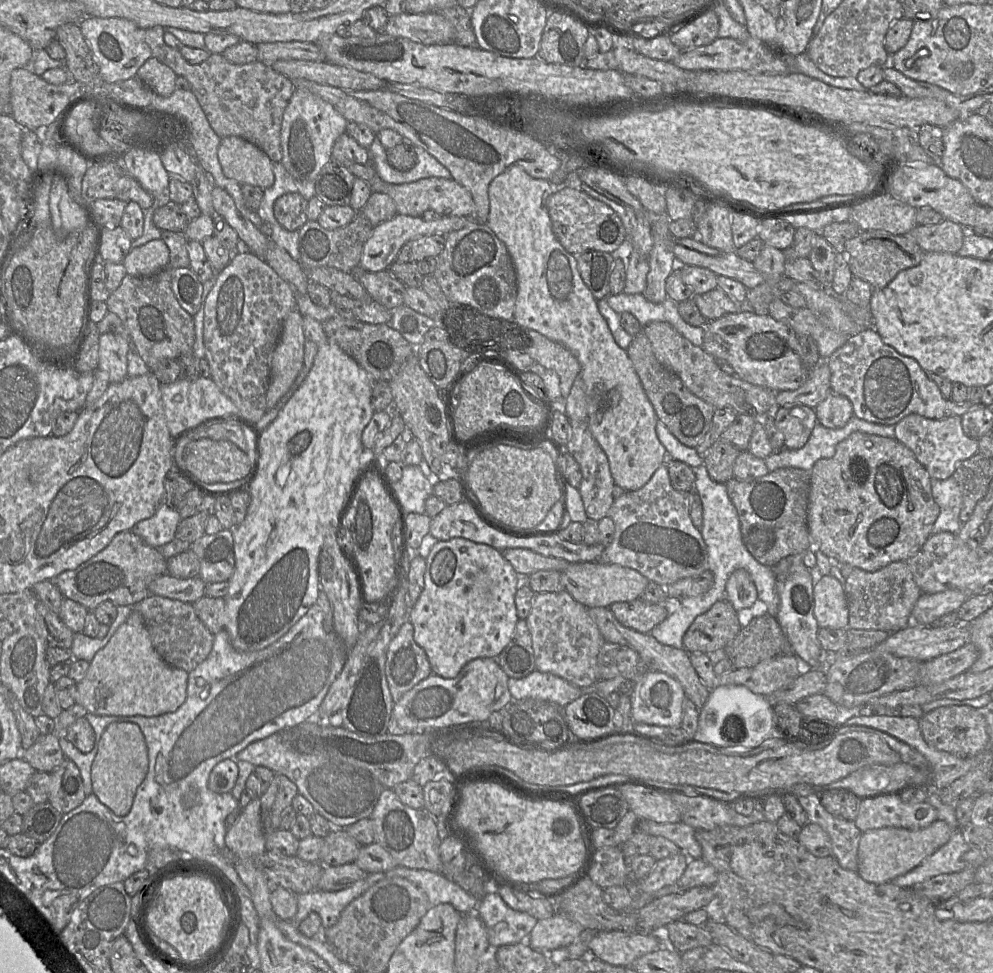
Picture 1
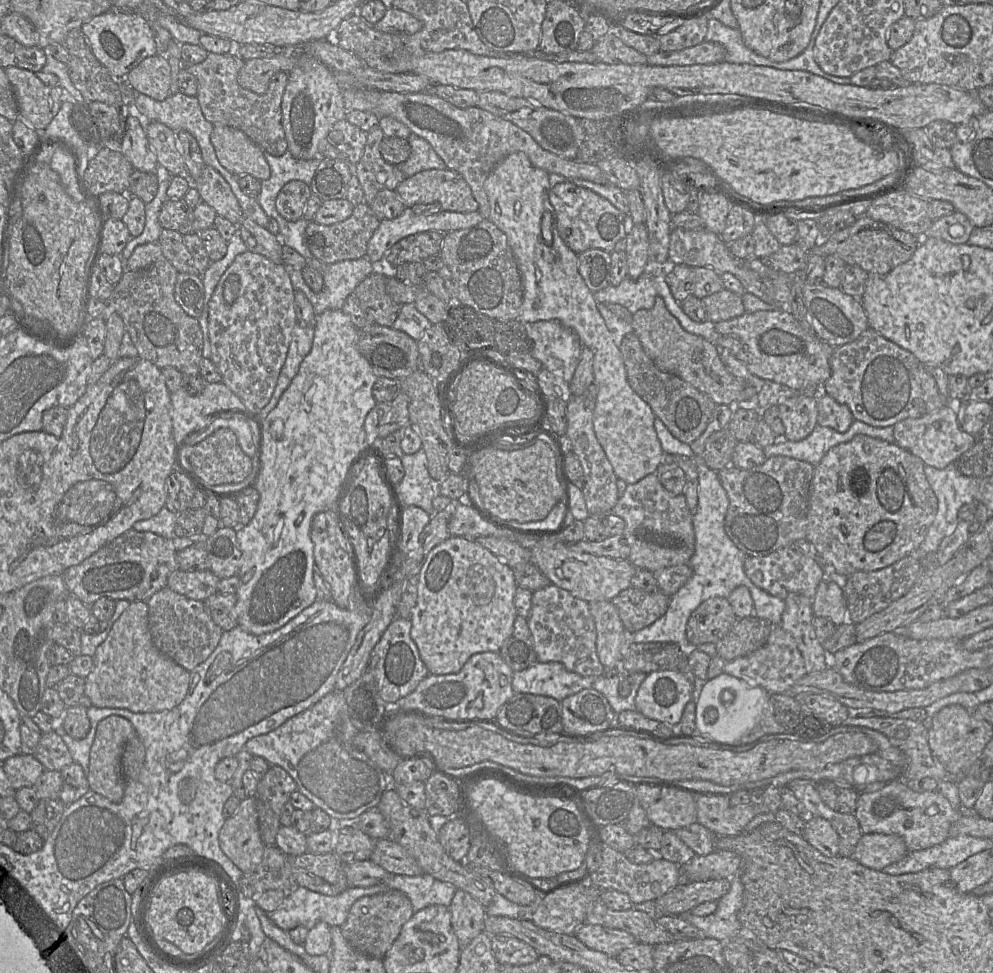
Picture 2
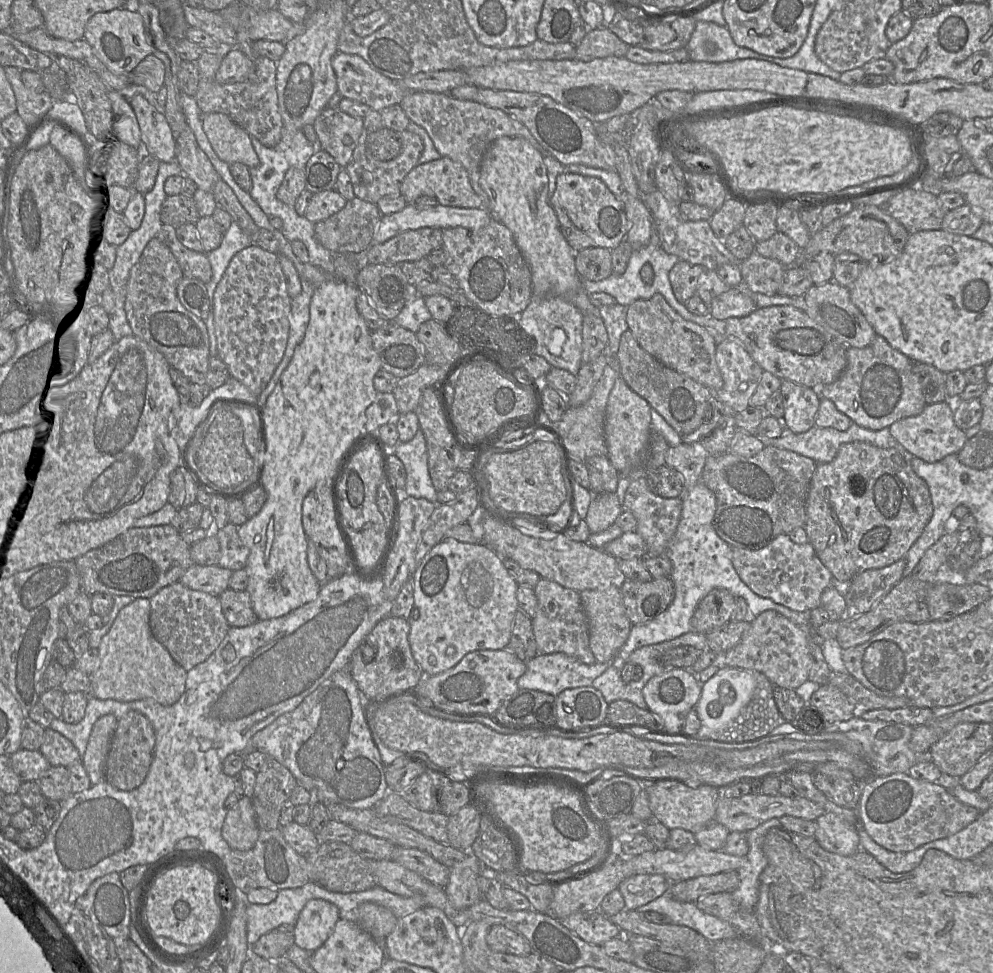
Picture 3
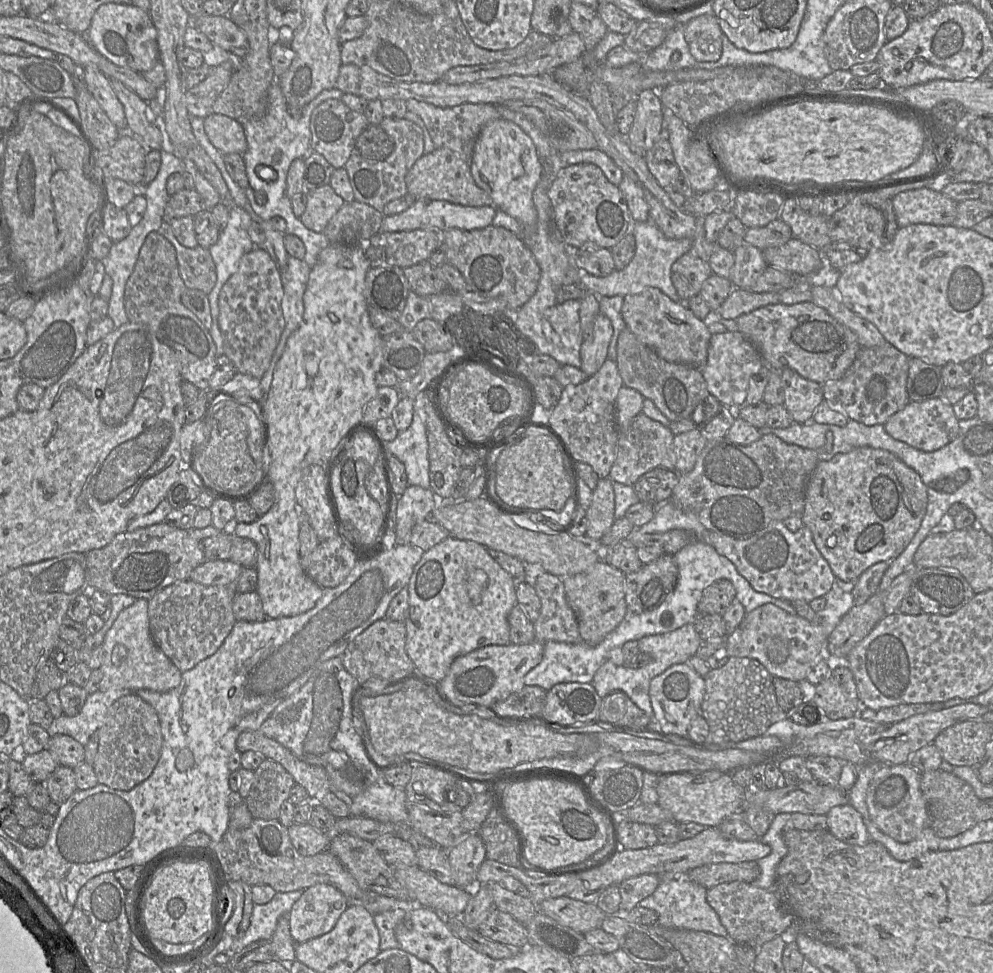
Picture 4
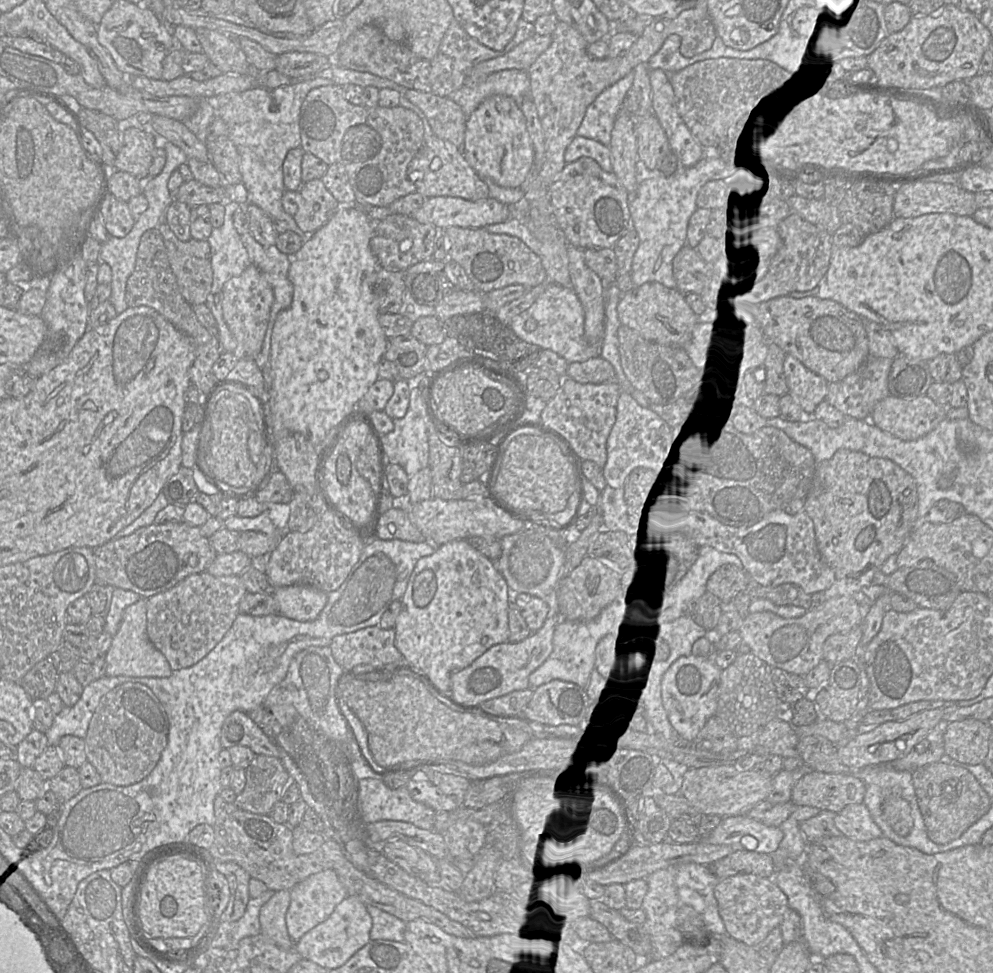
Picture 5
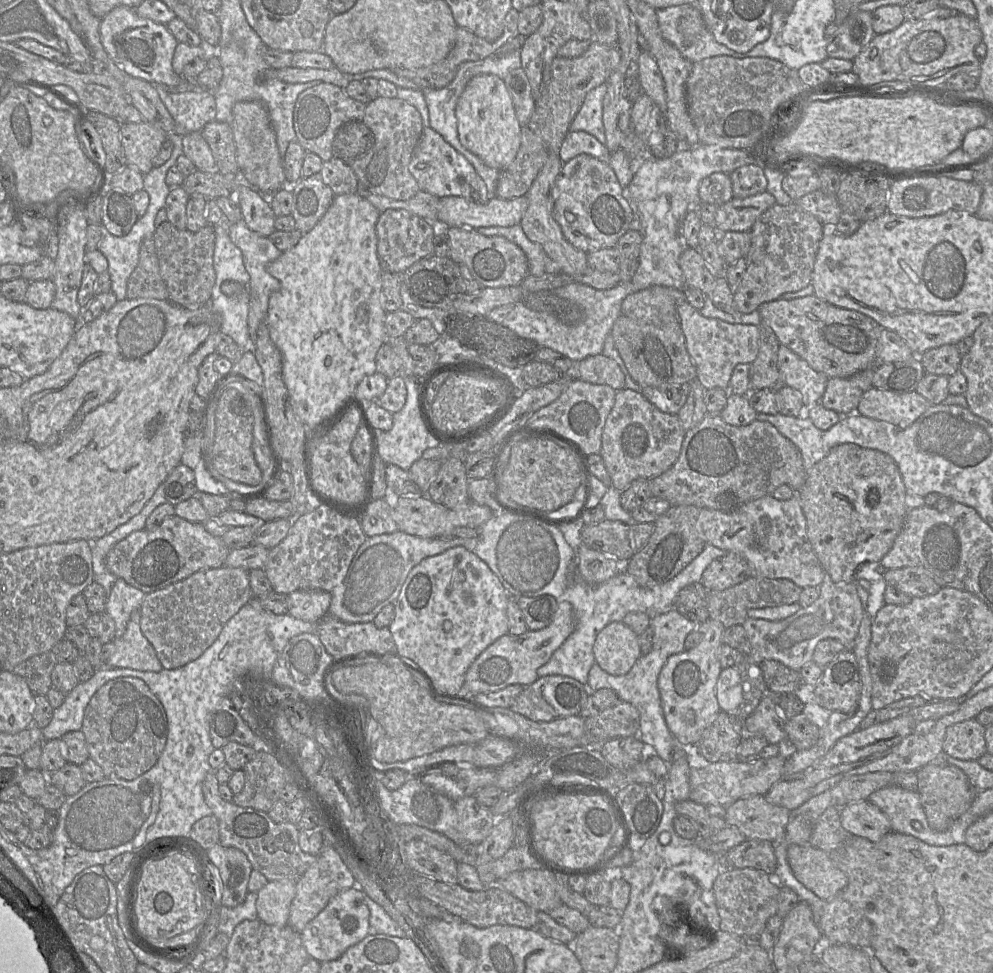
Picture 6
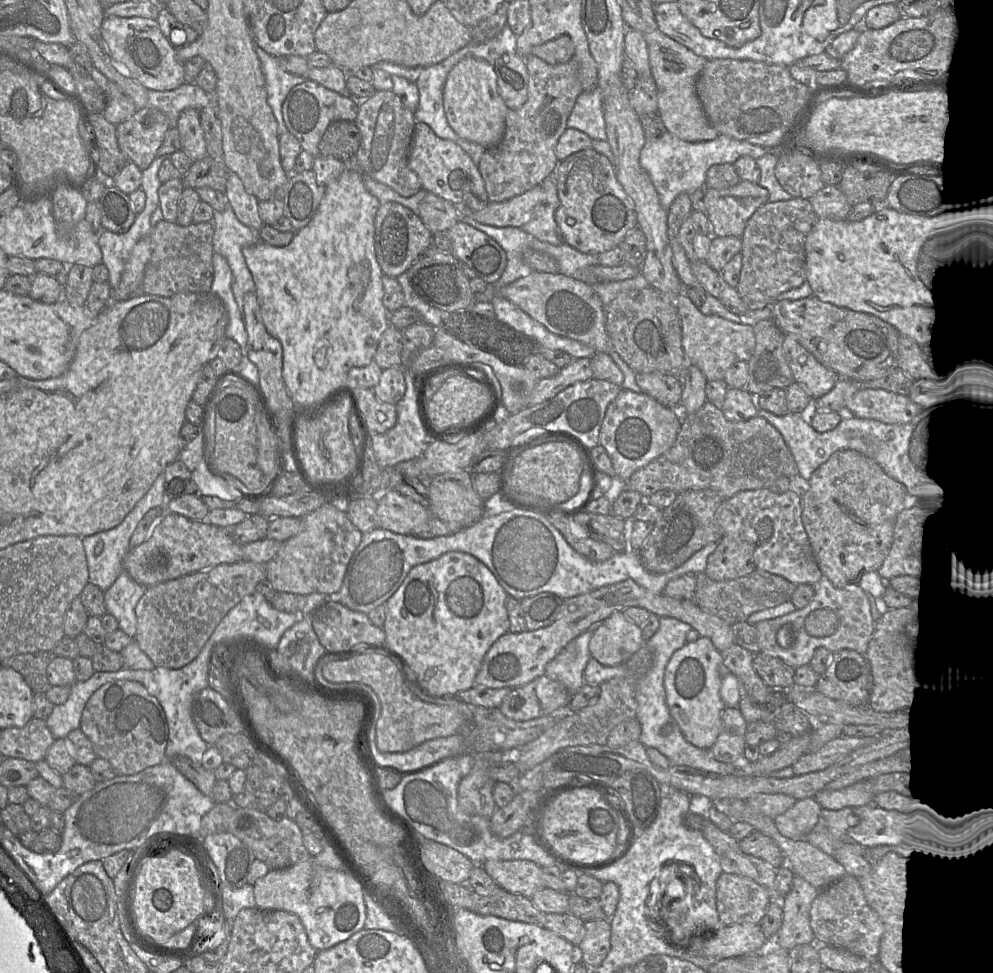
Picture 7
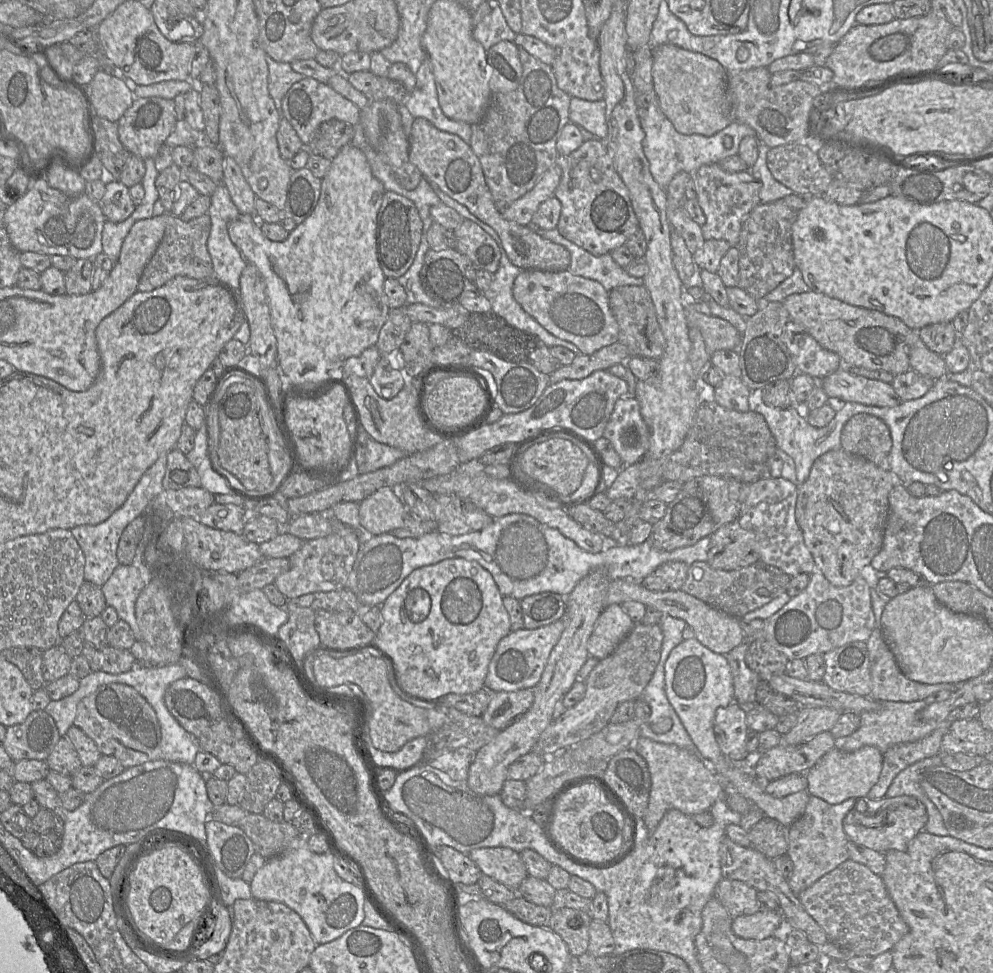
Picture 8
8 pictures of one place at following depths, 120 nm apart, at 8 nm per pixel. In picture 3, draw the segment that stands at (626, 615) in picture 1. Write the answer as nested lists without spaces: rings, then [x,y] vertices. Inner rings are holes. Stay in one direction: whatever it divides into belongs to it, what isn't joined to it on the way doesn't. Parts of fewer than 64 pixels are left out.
[[[671,577],[655,578],[648,582],[620,579],[619,588],[626,614],[632,625],[651,621],[664,612],[674,599]]]

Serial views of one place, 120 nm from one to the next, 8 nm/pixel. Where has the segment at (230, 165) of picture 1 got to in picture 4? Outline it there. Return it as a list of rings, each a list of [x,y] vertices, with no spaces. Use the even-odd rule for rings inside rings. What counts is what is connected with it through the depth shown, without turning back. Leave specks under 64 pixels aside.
[[[211,113],[203,120],[205,133],[221,154],[243,155],[247,141],[242,124],[237,120],[218,113]]]

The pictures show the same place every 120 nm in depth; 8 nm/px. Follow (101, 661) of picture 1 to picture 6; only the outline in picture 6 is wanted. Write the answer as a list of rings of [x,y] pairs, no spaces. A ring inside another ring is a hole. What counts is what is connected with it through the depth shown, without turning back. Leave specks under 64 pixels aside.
[[[140,609],[132,612],[125,633],[114,638],[115,651],[105,666],[143,672],[163,669],[153,646],[141,631],[140,617]]]

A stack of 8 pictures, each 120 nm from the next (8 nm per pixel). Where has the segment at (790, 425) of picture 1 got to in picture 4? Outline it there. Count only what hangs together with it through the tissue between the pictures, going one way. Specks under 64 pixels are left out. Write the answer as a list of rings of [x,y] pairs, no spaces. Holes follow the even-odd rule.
[[[789,368],[779,373],[784,391],[784,407],[793,422],[803,424],[812,421],[815,410],[824,400],[823,386]]]

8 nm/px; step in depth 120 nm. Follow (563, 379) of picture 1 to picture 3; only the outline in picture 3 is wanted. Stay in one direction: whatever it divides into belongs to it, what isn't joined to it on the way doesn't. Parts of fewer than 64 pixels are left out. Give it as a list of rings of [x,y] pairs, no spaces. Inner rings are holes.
[[[531,295],[531,300],[526,309],[518,316],[520,326],[525,332],[535,339],[534,353],[543,357],[552,367],[567,370],[577,375],[582,365],[582,312],[573,304],[563,298],[544,298]]]

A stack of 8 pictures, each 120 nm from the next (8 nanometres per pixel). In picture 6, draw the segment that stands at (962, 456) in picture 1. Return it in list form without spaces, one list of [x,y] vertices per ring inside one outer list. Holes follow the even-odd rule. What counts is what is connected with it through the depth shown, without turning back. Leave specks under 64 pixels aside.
[[[871,387],[862,395],[856,412],[905,429],[912,425],[930,405],[932,404],[916,391],[897,394]]]

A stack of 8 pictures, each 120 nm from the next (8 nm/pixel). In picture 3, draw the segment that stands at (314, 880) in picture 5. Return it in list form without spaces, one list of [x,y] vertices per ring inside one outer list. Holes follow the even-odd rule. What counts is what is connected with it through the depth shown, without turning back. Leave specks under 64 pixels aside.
[[[309,900],[294,924],[295,945],[312,953],[328,939],[339,919],[339,910],[333,903]]]

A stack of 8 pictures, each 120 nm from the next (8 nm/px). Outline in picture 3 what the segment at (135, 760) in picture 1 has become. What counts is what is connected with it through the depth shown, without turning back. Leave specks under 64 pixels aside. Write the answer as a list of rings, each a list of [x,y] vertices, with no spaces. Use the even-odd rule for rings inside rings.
[[[112,714],[98,719],[92,728],[82,764],[92,785],[105,781],[105,766],[118,718]]]

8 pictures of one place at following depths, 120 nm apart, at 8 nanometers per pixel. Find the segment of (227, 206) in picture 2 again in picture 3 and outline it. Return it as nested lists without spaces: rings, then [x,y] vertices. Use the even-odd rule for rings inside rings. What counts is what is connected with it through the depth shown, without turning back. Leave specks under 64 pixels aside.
[[[186,126],[175,138],[175,161],[183,174],[193,180],[199,189],[212,193],[220,176],[207,155],[199,147],[190,126]]]

